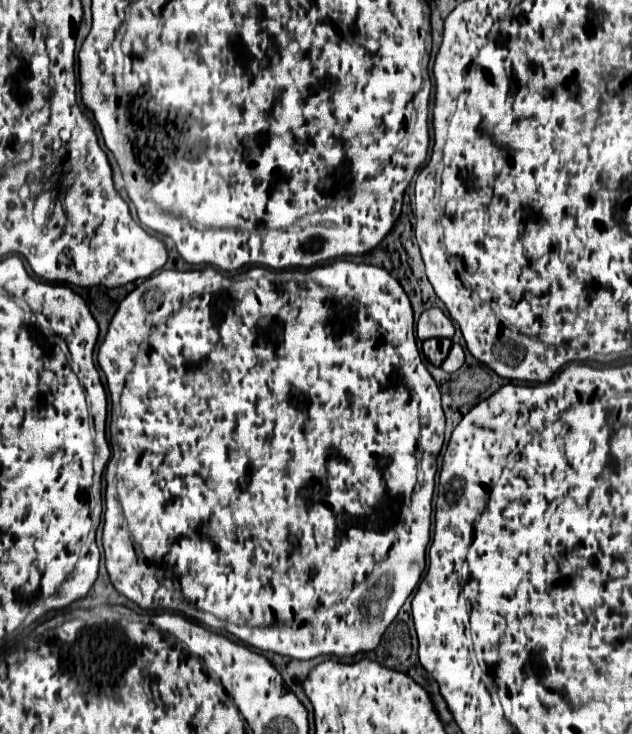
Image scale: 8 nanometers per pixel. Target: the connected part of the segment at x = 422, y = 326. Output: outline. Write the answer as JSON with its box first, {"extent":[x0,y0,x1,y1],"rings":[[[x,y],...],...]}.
{"extent":[416,308,454,340],"rings":[[[430,308],[430,310],[422,312],[422,316],[416,324],[416,334],[420,340],[452,338],[454,336],[454,324],[440,308]]]}

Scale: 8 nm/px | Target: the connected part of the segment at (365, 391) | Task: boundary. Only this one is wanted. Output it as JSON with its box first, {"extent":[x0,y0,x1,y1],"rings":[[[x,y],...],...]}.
{"extent":[98,260,444,660],"rings":[[[336,260],[324,266],[316,266],[306,270],[266,270],[250,268],[246,272],[238,274],[224,274],[212,266],[204,266],[200,270],[160,270],[154,276],[146,278],[142,284],[138,284],[118,306],[114,318],[110,320],[108,332],[104,336],[104,342],[98,348],[98,364],[106,376],[106,382],[110,382],[110,390],[120,386],[120,376],[124,376],[124,386],[120,394],[120,416],[116,420],[116,446],[120,448],[120,458],[108,464],[106,472],[106,512],[104,512],[104,534],[102,544],[106,552],[106,570],[110,576],[112,586],[136,602],[144,610],[170,610],[184,614],[186,618],[192,618],[200,624],[206,624],[214,630],[228,630],[232,636],[236,636],[240,642],[250,644],[258,650],[270,650],[282,656],[290,656],[296,660],[312,660],[316,656],[354,656],[358,652],[370,652],[380,644],[380,638],[384,630],[392,624],[392,620],[398,616],[402,604],[416,588],[422,572],[427,564],[426,548],[430,542],[430,526],[432,523],[434,476],[436,476],[436,458],[444,444],[444,411],[441,404],[441,393],[422,364],[416,336],[414,336],[414,314],[410,300],[398,280],[394,280],[384,268],[370,266],[370,264],[356,264],[348,260]]]}

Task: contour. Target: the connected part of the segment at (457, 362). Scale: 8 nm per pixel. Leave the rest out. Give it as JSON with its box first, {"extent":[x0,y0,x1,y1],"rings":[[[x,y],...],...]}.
{"extent":[442,344,464,374],"rings":[[[452,344],[446,360],[442,362],[442,370],[446,370],[448,374],[452,374],[452,372],[456,372],[462,364],[464,364],[464,350],[462,350],[460,344]]]}

